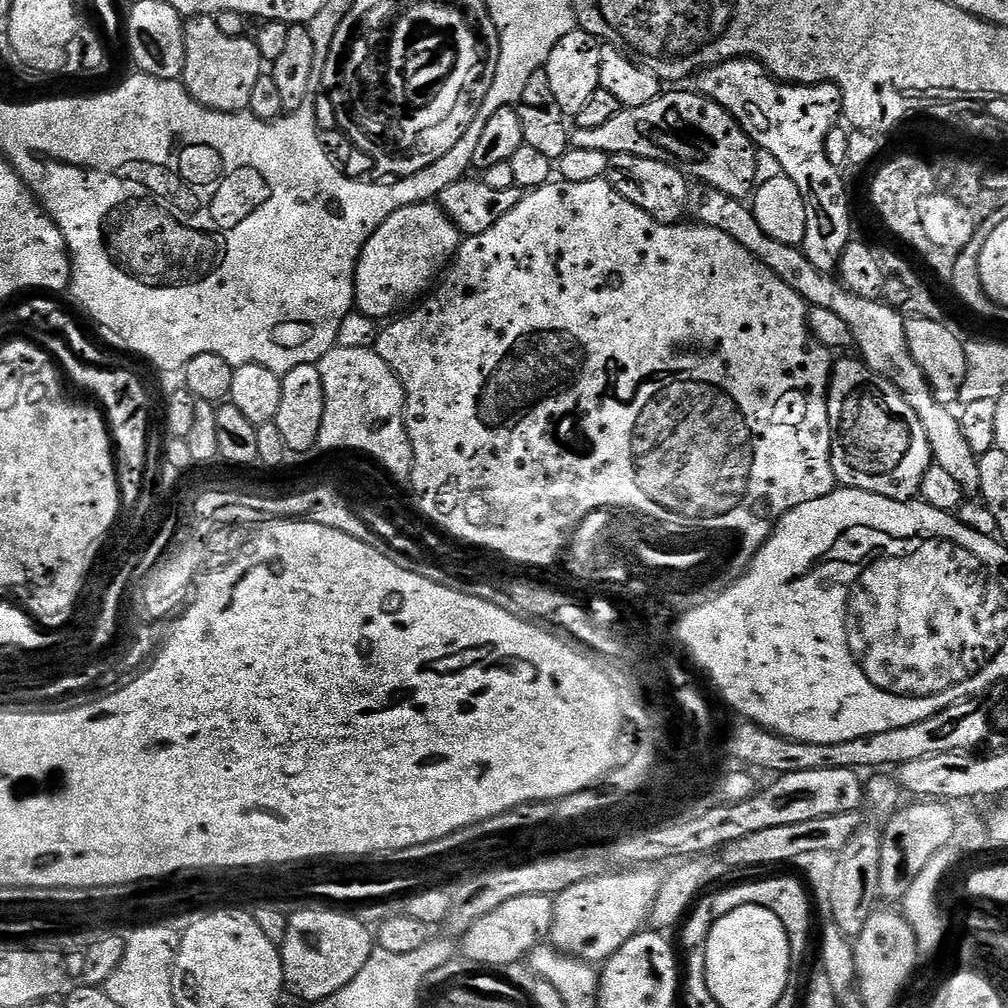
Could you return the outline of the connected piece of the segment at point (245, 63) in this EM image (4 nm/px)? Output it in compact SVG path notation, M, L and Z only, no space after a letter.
M193 16L184 21L186 62L182 83L199 104L215 112L243 112L250 102L254 82L262 74L262 61L255 39L247 35L230 38L218 30L210 16Z

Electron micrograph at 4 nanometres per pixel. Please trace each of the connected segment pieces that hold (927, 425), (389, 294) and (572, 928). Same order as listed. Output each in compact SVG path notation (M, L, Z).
M708 188L705 193L700 204L699 223L706 228L722 230L722 234L730 234L734 242L741 244L754 259L760 261L779 280L786 282L786 286L796 291L811 307L834 310L834 314L838 314L838 318L846 322L855 351L860 351L858 356L862 363L881 381L897 388L902 398L906 398L910 410L918 414L918 422L922 422L922 430L926 430L926 442L930 442L934 463L949 472L954 482L958 482L965 497L979 497L982 474L978 456L966 440L959 415L955 411L952 413L953 409L949 405L938 402L918 362L914 362L910 346L906 342L905 317L899 316L890 305L884 304L883 299L862 298L848 291L835 275L819 272L814 262L810 262L797 245L774 242L774 238L760 229L747 203L722 194L717 188Z
M439 203L411 204L402 210L394 210L394 214L390 214L390 218L386 218L386 222L382 222L382 226L378 226L374 230L374 234L370 234L370 238L364 244L364 249L360 252L360 257L356 263L355 307L362 314L373 316L377 322L399 313L405 307L403 304L407 300L413 299L412 301L415 301L417 299L415 296L428 283L431 285L447 269L448 265L452 263L461 243L462 233L460 229L445 214Z
M624 870L621 871L624 873L614 876L597 875L562 890L562 894L554 897L552 906L551 947L562 956L571 956L593 966L608 961L631 936L649 923L662 880L648 871L652 870Z

